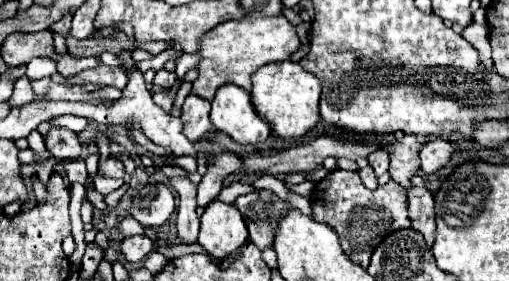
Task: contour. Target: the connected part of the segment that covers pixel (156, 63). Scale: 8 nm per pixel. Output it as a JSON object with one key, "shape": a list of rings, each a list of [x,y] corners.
{"shape":[[[166,50],[166,52],[162,52],[162,54],[146,60],[146,62],[140,62],[138,68],[140,68],[142,72],[146,72],[146,70],[150,70],[150,68],[152,68],[152,70],[160,70],[160,68],[164,66],[164,62],[166,62],[172,54],[174,54],[174,50]]]}

